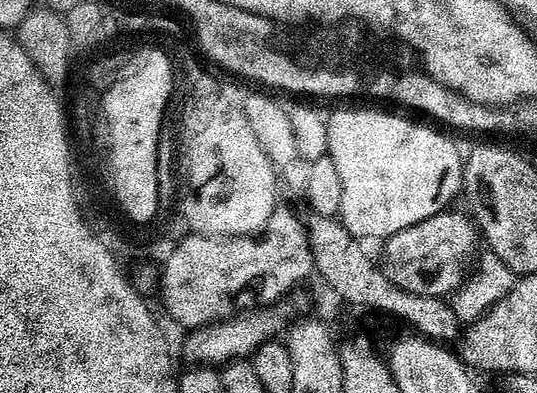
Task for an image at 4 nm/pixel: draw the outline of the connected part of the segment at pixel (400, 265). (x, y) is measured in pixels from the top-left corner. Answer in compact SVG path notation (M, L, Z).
M451 213L438 214L413 228L405 228L405 232L397 232L397 236L386 239L384 246L387 247L383 250L381 262L388 279L397 288L421 297L446 299L447 294L453 294L468 281L469 271L477 258L476 227L465 215Z

